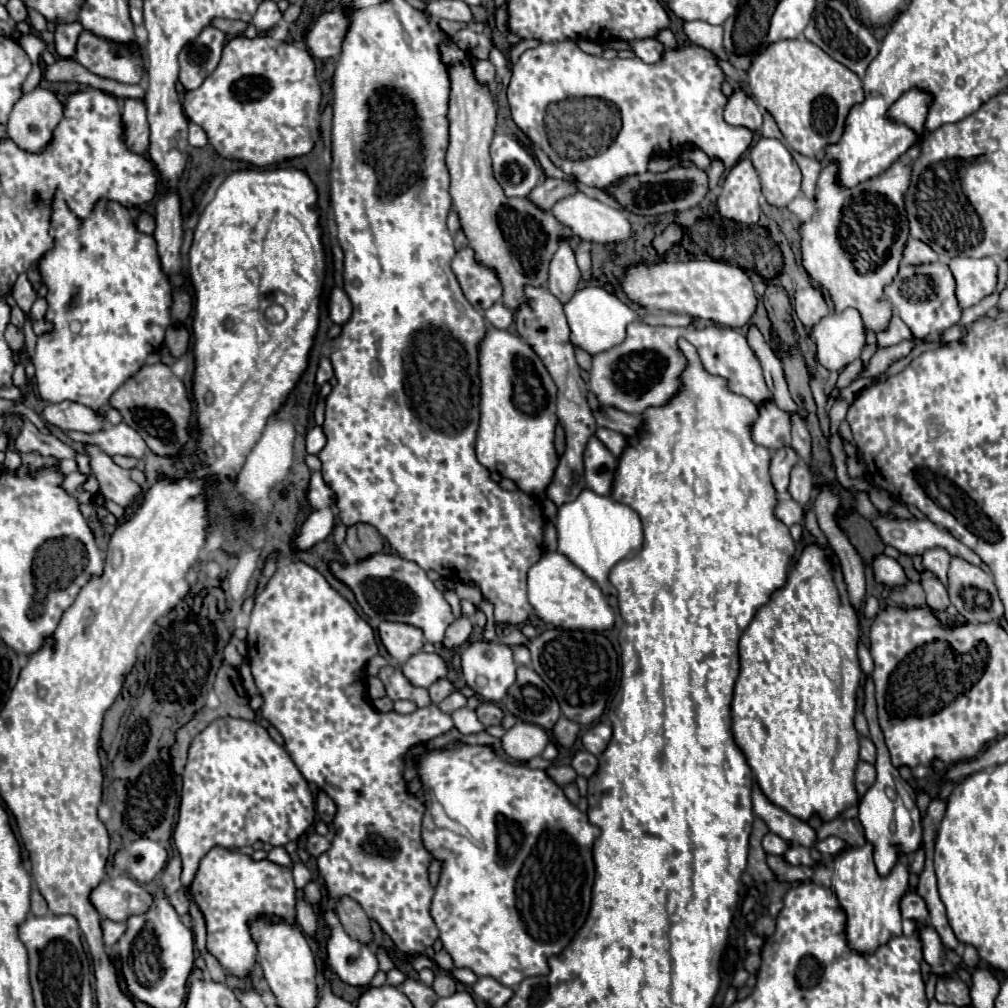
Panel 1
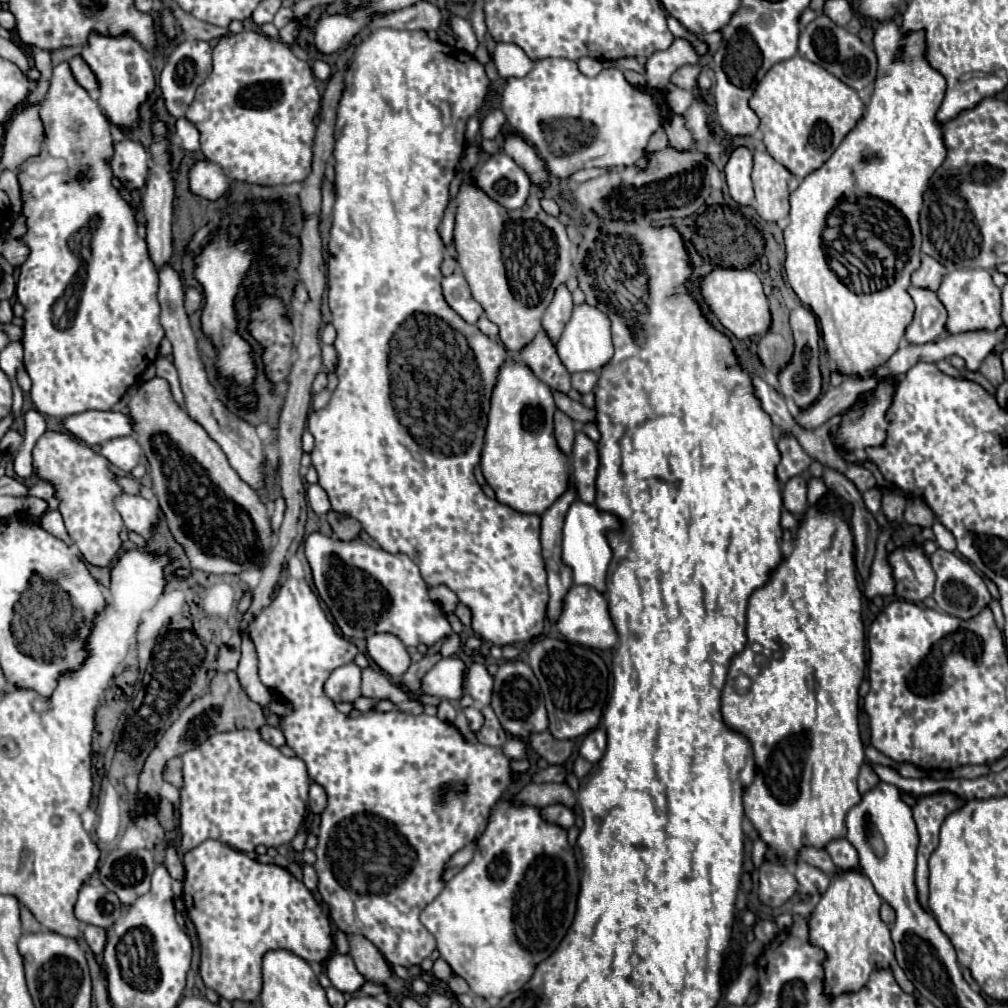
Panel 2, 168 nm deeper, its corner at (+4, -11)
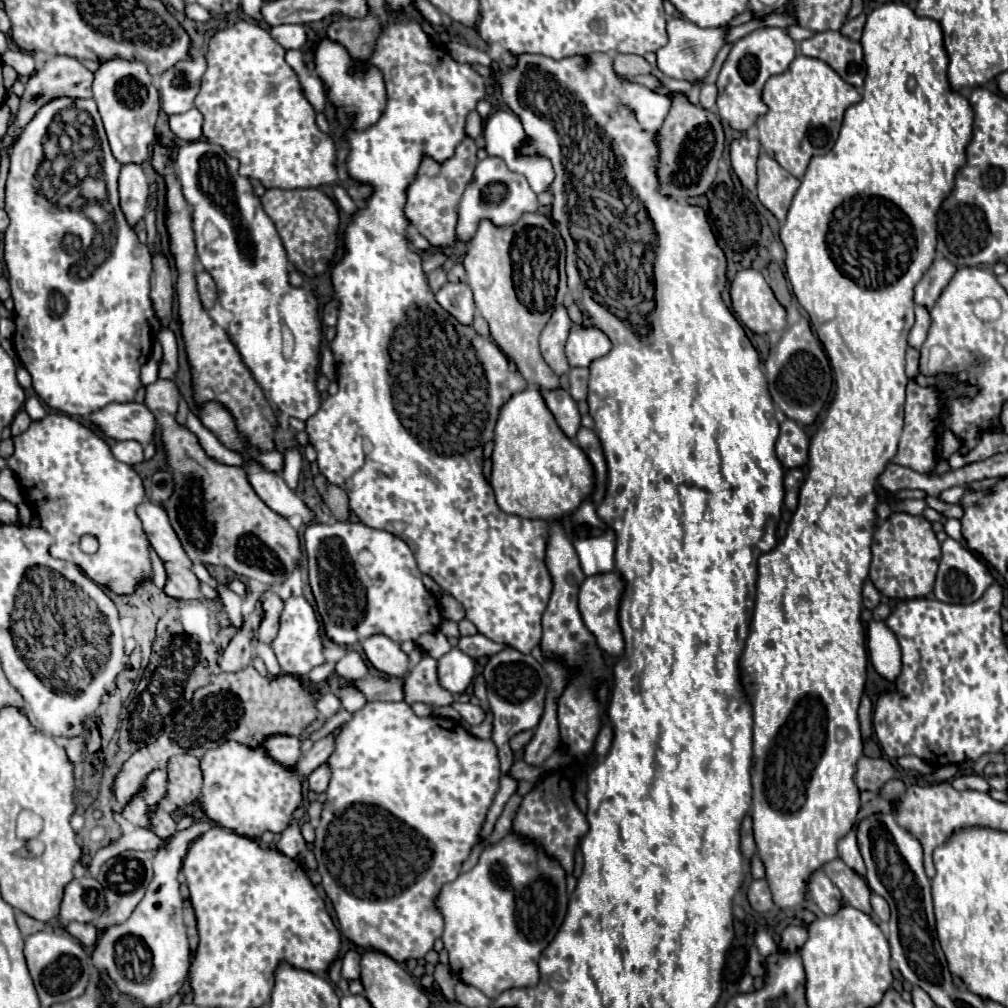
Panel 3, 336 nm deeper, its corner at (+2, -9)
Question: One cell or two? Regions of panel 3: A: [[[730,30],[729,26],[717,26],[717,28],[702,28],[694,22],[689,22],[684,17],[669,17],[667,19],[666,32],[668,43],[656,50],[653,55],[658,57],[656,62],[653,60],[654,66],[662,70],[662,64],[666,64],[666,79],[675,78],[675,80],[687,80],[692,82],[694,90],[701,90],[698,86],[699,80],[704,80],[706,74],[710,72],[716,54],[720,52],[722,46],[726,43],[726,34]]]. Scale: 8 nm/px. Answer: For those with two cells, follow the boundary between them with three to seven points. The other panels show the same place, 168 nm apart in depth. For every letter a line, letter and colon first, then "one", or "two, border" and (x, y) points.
A: one

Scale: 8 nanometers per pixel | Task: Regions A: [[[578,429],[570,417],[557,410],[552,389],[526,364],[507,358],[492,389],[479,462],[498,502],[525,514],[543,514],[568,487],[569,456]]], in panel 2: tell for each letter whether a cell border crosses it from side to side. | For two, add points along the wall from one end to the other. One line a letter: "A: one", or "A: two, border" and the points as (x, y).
A: two, border (557, 410), (553, 414), (553, 435), (557, 446), (568, 456)

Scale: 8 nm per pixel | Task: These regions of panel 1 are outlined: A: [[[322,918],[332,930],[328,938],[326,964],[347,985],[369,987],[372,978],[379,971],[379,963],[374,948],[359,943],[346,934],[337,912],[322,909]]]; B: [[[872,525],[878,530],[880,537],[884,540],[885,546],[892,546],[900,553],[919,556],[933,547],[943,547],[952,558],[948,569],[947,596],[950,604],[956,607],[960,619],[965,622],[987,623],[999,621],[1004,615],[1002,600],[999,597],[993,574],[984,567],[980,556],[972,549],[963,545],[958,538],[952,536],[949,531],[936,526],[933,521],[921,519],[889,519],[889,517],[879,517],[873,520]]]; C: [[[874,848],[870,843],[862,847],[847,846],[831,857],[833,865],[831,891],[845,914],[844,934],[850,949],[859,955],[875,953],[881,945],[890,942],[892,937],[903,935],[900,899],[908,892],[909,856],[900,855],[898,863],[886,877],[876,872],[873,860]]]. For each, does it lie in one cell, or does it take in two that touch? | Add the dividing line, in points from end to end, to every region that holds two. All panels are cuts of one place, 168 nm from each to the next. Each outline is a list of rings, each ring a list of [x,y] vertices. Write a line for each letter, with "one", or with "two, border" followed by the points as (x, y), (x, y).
A: one
B: two, border (952, 556), (961, 556), (965, 560), (983, 567)
C: one

